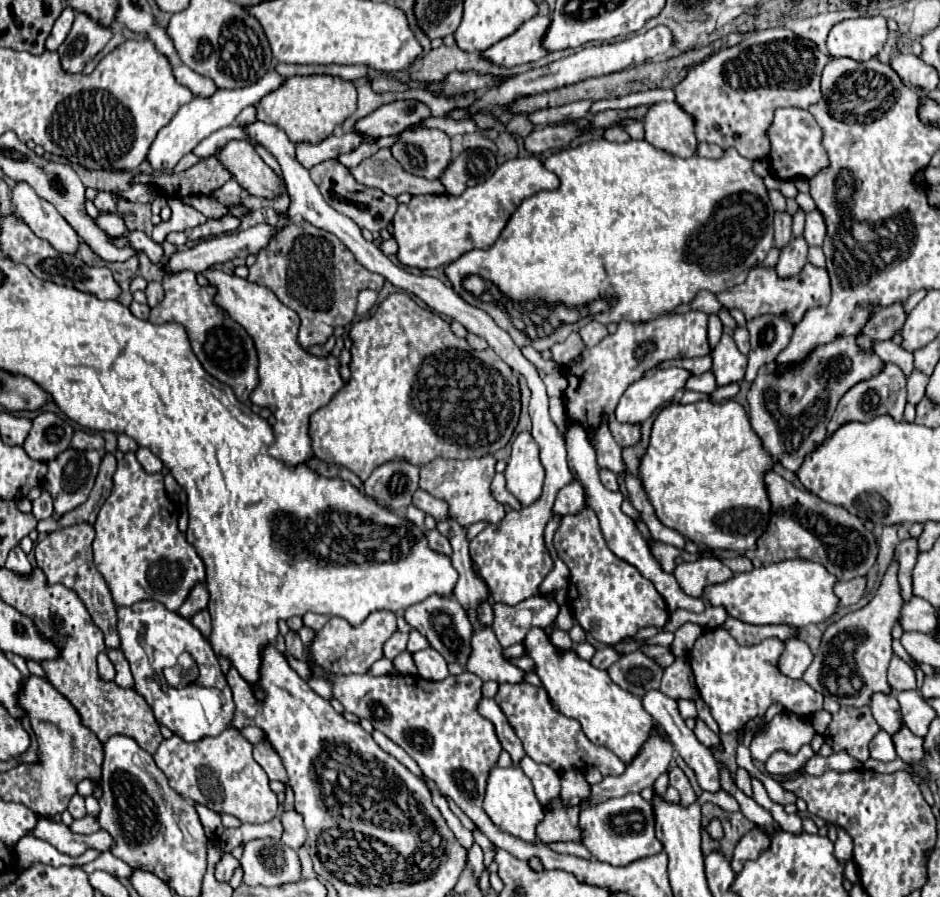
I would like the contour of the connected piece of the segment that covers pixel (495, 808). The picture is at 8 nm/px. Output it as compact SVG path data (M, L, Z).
M516 766L510 768L492 768L484 798L484 812L490 816L490 820L502 830L516 838L522 838L528 844L536 844L536 826L542 822L542 806L534 794L534 786L530 784L530 778Z

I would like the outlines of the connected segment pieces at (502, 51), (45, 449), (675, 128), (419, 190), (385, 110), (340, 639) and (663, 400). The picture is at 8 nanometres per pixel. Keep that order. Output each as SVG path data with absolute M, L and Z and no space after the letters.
M550 16L530 18L514 34L506 36L504 40L500 40L494 46L490 46L488 50L484 50L482 58L490 60L496 66L504 66L504 68L540 60L542 56L548 54L540 44L548 24L550 24Z
M42 412L32 420L32 428L24 442L24 450L30 458L48 462L70 446L72 434L74 430L66 420L58 418L52 412Z
M658 102L644 118L646 140L660 150L690 158L696 154L698 140L694 136L694 118L682 112L678 102Z
M388 148L378 150L370 158L366 158L362 164L350 170L354 178L370 188L378 188L388 196L398 196L402 192L408 192L412 196L420 194L444 194L444 184L440 180L426 180L420 176L414 176L406 172L398 160L394 160L392 152Z
M394 100L376 108L370 116L364 116L354 124L356 132L362 132L364 138L372 136L392 136L406 130L410 124L416 124L430 116L430 108L418 100Z
M372 612L360 626L346 624L346 620L332 616L324 628L316 632L316 640L310 646L314 660L334 674L364 674L374 660L382 658L382 644L396 632L394 612Z
M666 368L648 372L626 388L618 406L616 420L622 424L640 424L658 408L672 402L674 394L684 388L690 372L684 368Z

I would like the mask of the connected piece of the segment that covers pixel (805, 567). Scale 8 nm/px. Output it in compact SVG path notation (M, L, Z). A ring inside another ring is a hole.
M784 560L764 568L752 568L744 574L734 574L728 582L710 584L704 588L704 598L712 606L722 606L732 618L748 624L790 624L804 628L832 616L838 608L838 598L832 588L836 578L818 562Z

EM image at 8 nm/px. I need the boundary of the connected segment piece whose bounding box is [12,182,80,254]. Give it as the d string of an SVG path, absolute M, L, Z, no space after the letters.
M18 182L16 188L12 188L12 202L18 216L36 236L48 240L50 246L58 252L76 254L80 240L74 228L58 214L50 202L38 198L38 194L26 182Z

